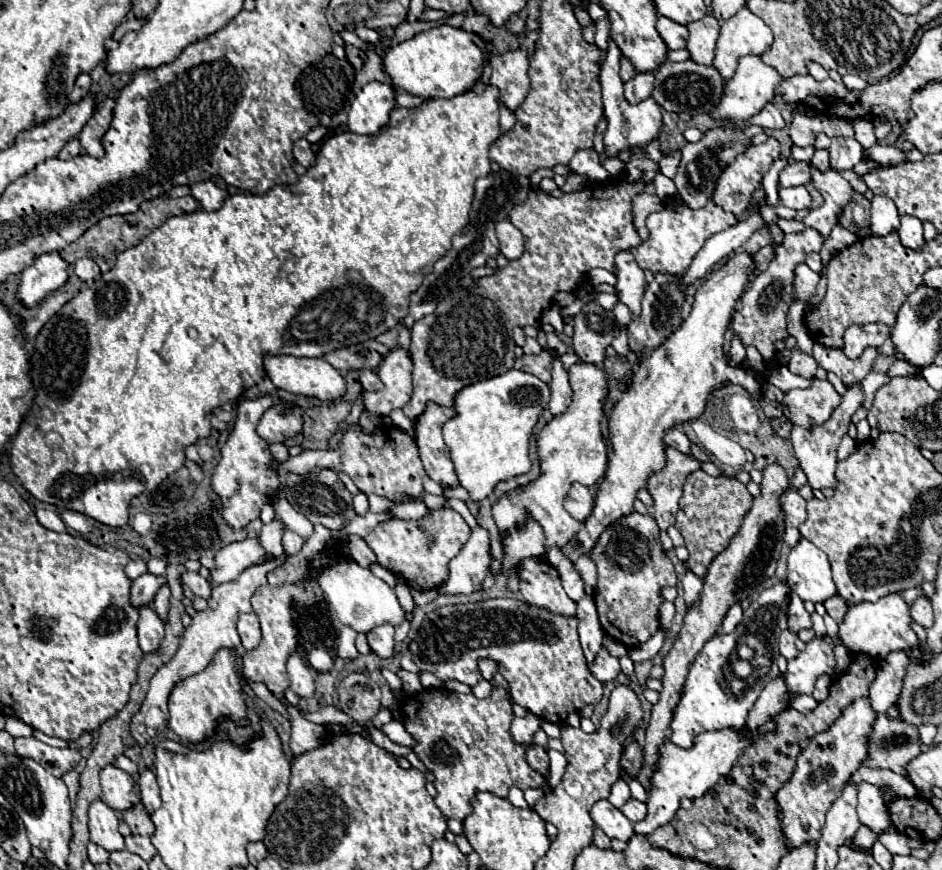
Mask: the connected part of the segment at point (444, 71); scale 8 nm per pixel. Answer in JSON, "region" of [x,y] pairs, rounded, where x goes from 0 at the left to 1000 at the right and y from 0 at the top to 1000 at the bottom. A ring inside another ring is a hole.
{"region":[[[476,29],[459,31],[456,36],[444,38],[433,47],[412,54],[406,66],[408,84],[416,91],[418,102],[431,105],[448,114],[488,109],[503,100],[503,95],[512,89],[512,79],[518,72],[517,56],[502,47],[507,44],[511,45],[505,39]]]}

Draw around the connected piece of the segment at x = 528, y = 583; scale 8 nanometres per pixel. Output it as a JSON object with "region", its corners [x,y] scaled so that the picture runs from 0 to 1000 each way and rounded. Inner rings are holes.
{"region":[[[573,640],[556,643],[550,649],[550,663],[552,682],[558,693],[601,709],[611,705],[611,693],[601,684],[592,656],[582,645]]]}

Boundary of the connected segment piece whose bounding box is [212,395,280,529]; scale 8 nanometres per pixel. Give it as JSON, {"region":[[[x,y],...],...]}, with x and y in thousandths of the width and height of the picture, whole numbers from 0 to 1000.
{"region":[[[280,454],[274,459],[257,459],[253,466],[253,479],[248,486],[248,493],[242,502],[242,507],[236,514],[236,525],[229,534],[227,548],[225,548],[225,562],[234,569],[236,576],[236,594],[244,606],[261,606],[265,599],[276,594],[276,585],[280,578],[291,574],[297,564],[297,551],[287,539],[289,523],[280,505],[274,502],[272,489],[282,470],[291,466],[289,454]]]}

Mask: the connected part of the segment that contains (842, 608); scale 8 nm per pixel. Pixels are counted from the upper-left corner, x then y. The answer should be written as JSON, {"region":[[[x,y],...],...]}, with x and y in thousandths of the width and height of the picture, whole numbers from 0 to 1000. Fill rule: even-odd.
{"region":[[[885,684],[885,686],[877,689],[877,691],[875,691],[875,698],[877,698],[879,707],[881,707],[887,716],[894,716],[894,711],[896,711],[896,707],[898,707],[898,702],[900,702],[898,691],[896,691],[896,689],[892,689],[890,684]]]}

